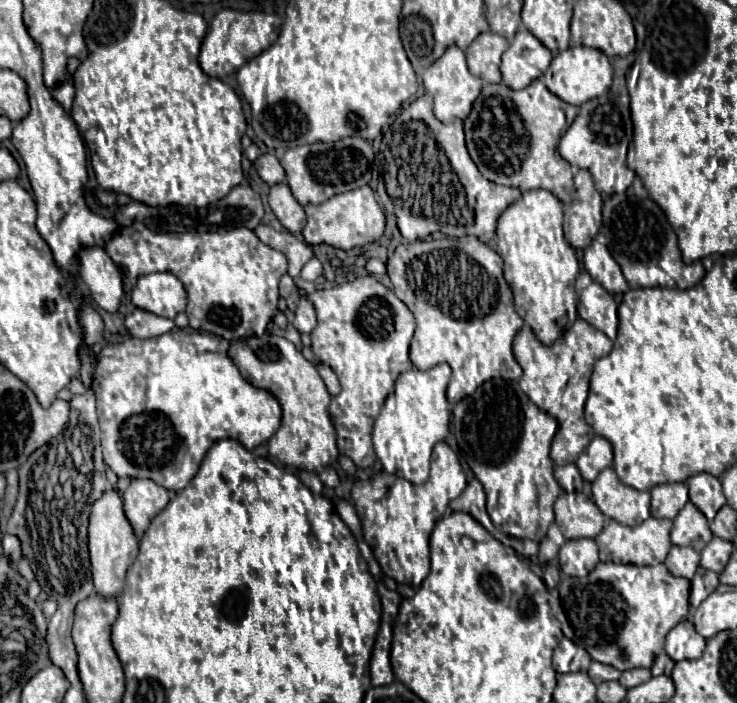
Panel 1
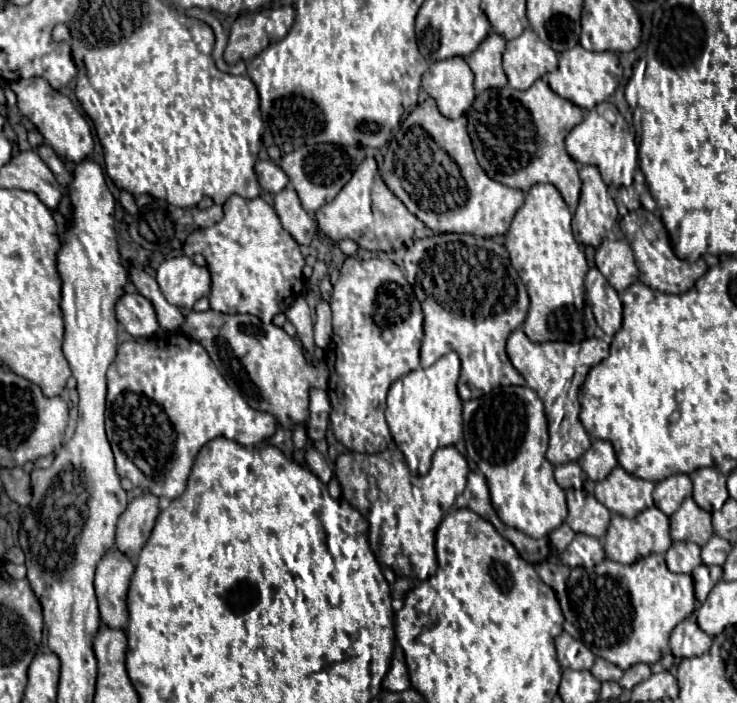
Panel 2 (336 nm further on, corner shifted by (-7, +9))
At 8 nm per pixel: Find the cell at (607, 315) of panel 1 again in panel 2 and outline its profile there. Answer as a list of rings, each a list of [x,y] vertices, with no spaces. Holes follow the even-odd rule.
[[[594,267],[588,271],[584,279],[586,299],[592,305],[592,313],[596,317],[598,327],[614,337],[616,331],[622,327],[622,301],[616,289],[604,279],[604,275]]]

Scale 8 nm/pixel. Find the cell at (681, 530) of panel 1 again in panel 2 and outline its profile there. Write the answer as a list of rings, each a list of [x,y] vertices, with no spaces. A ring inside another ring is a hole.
[[[688,497],[670,517],[670,535],[674,541],[692,541],[702,547],[714,535],[712,515],[698,507],[692,497]]]

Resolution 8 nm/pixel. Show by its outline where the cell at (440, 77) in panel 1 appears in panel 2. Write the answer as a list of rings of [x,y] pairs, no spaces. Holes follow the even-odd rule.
[[[450,57],[450,59],[444,59],[444,61],[430,63],[430,69],[422,75],[422,89],[430,97],[436,99],[440,113],[448,119],[462,117],[468,111],[468,107],[472,105],[472,99],[476,97],[476,93],[474,93],[474,73],[462,57]]]

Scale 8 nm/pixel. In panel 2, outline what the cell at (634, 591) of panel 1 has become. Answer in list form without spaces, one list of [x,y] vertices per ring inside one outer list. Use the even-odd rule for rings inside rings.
[[[654,553],[632,565],[604,559],[584,577],[582,569],[576,567],[566,583],[566,597],[564,617],[578,629],[582,643],[620,669],[628,669],[636,663],[656,663],[668,647],[670,631],[696,607],[692,575],[668,571],[664,555]]]

